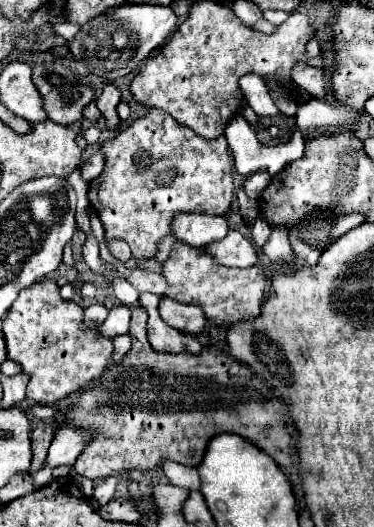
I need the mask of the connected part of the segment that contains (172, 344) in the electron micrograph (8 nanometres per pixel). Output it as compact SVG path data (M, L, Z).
M141 293L139 302L148 314L147 334L148 339L156 351L171 351L171 353L179 353L179 351L187 351L187 353L199 353L203 349L203 345L199 345L199 341L189 335L189 333L181 333L173 327L169 327L161 319L157 305L159 305L161 297L157 297L155 293Z

